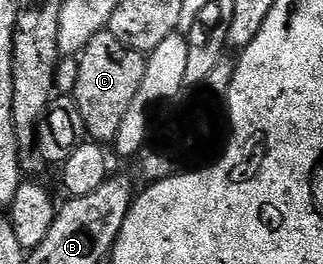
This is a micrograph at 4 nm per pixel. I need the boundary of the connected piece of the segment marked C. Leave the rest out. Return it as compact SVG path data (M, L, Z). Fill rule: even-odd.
M103 32L92 36L77 59L78 79L72 91L74 103L80 108L80 116L84 116L87 135L99 144L113 143L120 132L120 124L124 124L124 116L136 100L136 92L140 92L146 58L143 51L126 46L116 36Z

